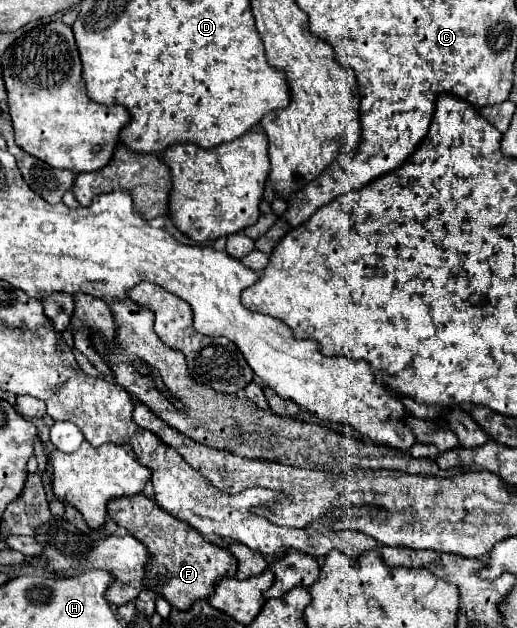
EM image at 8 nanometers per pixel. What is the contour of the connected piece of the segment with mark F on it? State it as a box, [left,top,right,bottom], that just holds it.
[107,494,237,610]

